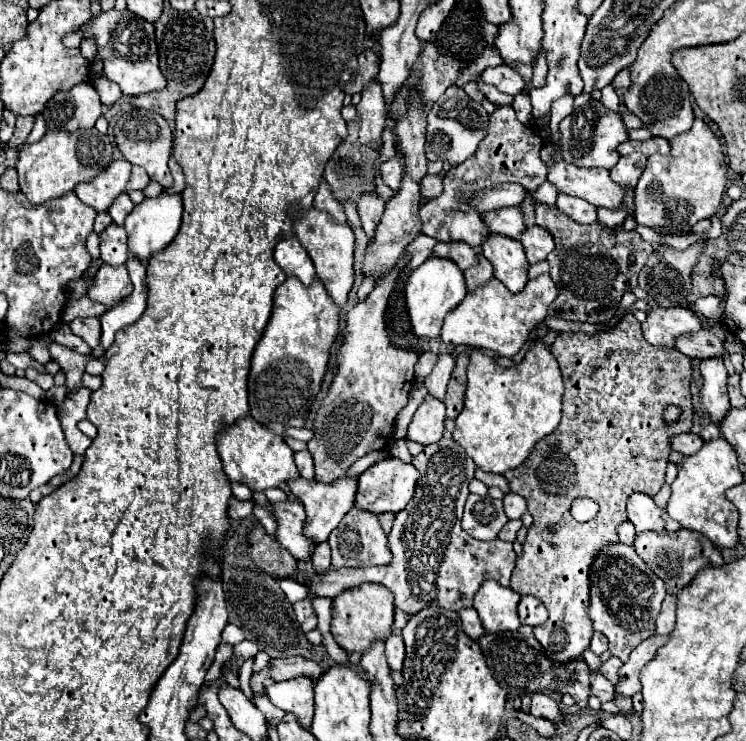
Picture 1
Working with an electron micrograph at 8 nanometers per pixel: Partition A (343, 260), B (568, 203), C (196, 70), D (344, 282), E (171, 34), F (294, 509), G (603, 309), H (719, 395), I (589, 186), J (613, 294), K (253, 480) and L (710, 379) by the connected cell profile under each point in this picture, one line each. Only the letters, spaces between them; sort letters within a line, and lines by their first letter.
A D
B
C E
F
G J
H L
I
K

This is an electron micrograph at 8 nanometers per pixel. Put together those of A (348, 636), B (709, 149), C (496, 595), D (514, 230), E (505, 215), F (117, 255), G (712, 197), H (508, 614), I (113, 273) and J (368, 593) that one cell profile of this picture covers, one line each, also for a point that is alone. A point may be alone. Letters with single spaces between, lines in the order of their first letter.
A J
B G
C H
D E
F
I

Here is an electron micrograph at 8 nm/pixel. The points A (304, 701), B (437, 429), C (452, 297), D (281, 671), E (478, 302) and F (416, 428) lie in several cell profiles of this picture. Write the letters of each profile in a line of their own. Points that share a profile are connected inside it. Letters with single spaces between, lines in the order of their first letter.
A
B F
C
D
E

